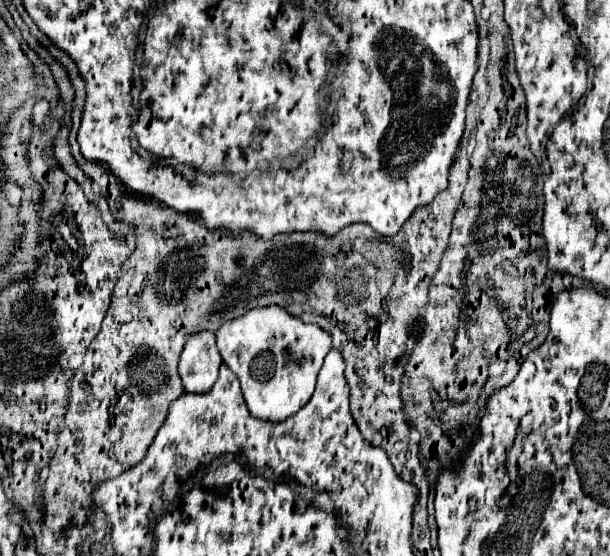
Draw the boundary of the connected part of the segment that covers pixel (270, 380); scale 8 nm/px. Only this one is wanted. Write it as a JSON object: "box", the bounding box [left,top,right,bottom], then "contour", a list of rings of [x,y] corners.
{"box":[215,304,333,422],"contour":[[[275,304],[253,308],[239,320],[223,324],[215,336],[223,362],[241,382],[249,412],[267,422],[283,422],[309,402],[319,368],[323,366],[327,352],[333,348],[329,332],[317,324],[301,322]]]}

